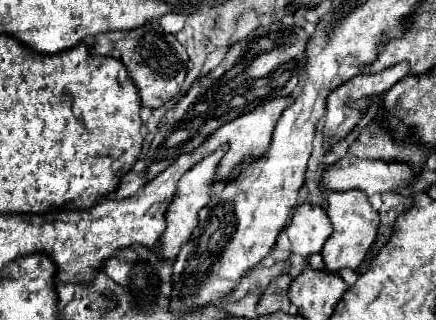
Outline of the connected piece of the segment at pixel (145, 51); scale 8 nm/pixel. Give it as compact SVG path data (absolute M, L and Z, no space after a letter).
M156 21L146 23L144 27L132 31L108 31L104 35L98 35L92 51L96 55L118 57L126 65L130 79L138 87L144 107L150 109L162 107L182 89L182 81L186 77L186 63L188 63L186 49L178 43L174 35L164 33L164 29Z

